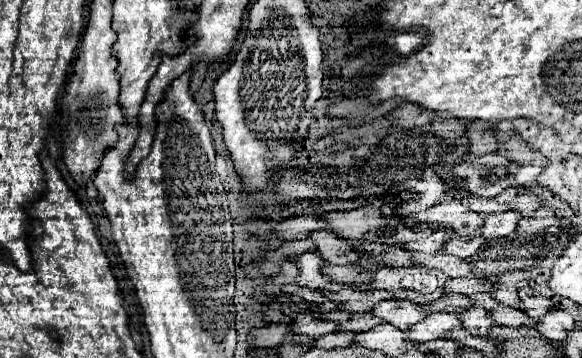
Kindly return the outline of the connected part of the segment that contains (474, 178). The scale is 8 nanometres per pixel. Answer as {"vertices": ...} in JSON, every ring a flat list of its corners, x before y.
{"vertices":[[503,154,477,156,473,160,467,160,467,164,455,166,453,176,465,180,465,190,485,198,493,198,505,188,513,186,515,170,519,168,517,162,511,162]]}

